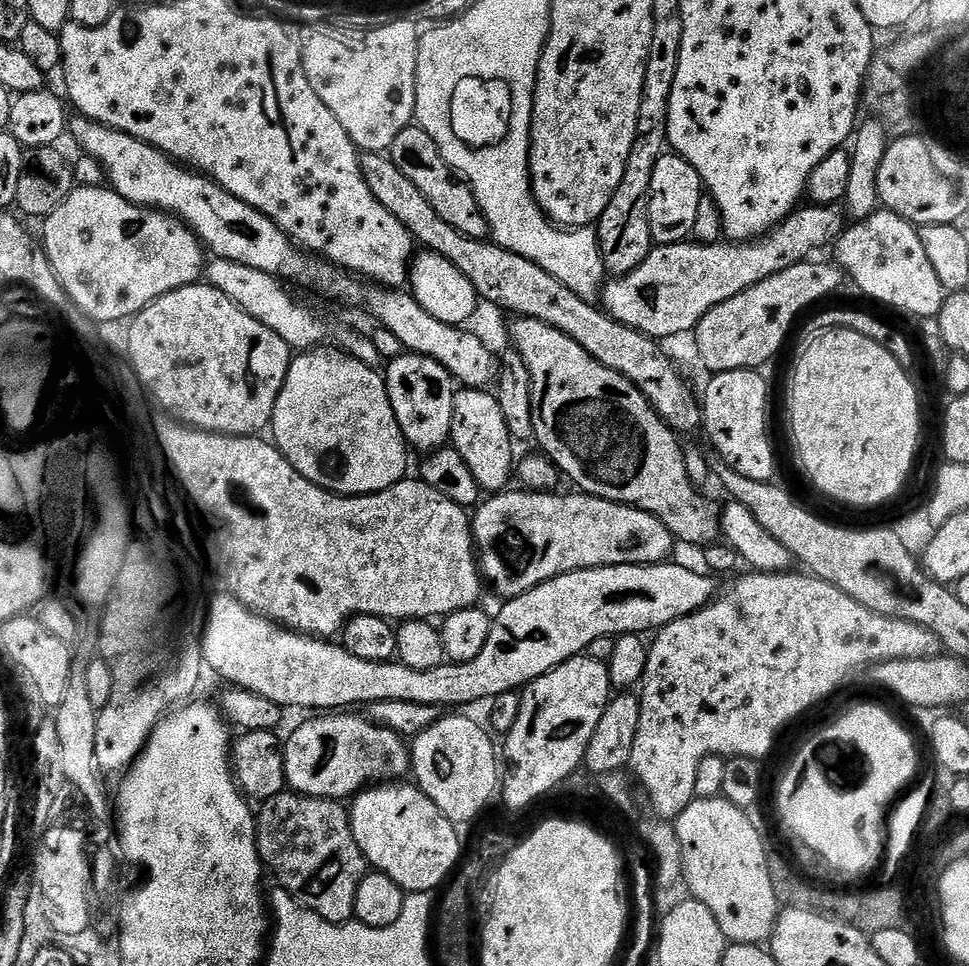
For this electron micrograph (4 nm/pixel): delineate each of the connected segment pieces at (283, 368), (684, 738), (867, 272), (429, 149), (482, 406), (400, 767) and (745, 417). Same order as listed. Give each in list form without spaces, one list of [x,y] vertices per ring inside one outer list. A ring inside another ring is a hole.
[[[207,282],[186,284],[176,290],[170,290],[166,294],[162,294],[162,298],[150,302],[141,312],[137,312],[132,317],[132,329],[126,353],[128,353],[129,358],[127,357],[127,359],[130,361],[131,367],[143,387],[152,396],[156,395],[157,400],[172,411],[169,413],[175,419],[202,432],[227,432],[230,436],[255,436],[263,433],[263,428],[265,431],[271,425],[274,406],[278,402],[278,394],[284,389],[288,368],[294,359],[293,349],[289,348],[287,340],[278,338],[278,334],[274,334],[274,330],[270,330],[270,326],[262,326],[262,322],[258,322],[258,318],[250,318],[250,314],[246,314],[246,310],[239,308],[229,296],[222,294],[222,290],[218,290],[213,284]]]
[[[789,570],[786,572],[753,572],[749,571],[748,576],[744,576],[733,588],[728,588],[719,593],[712,603],[704,608],[700,608],[694,614],[678,618],[670,622],[665,628],[659,629],[655,633],[648,649],[648,669],[644,671],[642,689],[639,693],[640,709],[642,718],[638,724],[638,734],[634,740],[634,754],[630,772],[636,775],[635,783],[648,791],[648,796],[652,799],[651,811],[661,820],[669,822],[675,821],[676,817],[690,806],[693,800],[697,799],[694,790],[694,782],[698,778],[698,766],[711,756],[722,756],[731,758],[734,756],[745,756],[751,760],[763,761],[764,756],[772,752],[772,747],[776,744],[776,739],[784,732],[787,724],[792,724],[803,712],[811,710],[815,704],[823,702],[827,696],[832,696],[855,672],[871,669],[877,664],[884,664],[888,660],[917,660],[918,658],[930,658],[941,655],[942,641],[940,637],[930,630],[923,628],[920,624],[915,624],[909,620],[894,620],[890,616],[883,616],[874,610],[866,610],[862,602],[854,602],[850,594],[842,594],[838,586],[834,586],[825,580],[819,580],[816,576],[805,574],[800,570]]]
[[[877,210],[866,219],[845,228],[834,245],[835,263],[869,296],[888,308],[909,312],[915,318],[937,317],[946,297],[934,266],[922,247],[917,225],[887,210]]]
[[[418,126],[402,130],[402,134],[394,138],[390,155],[394,166],[398,166],[398,170],[402,170],[402,174],[406,174],[406,178],[410,178],[410,182],[414,182],[418,190],[422,190],[423,196],[430,201],[430,206],[438,210],[442,222],[450,222],[454,230],[463,232],[466,236],[484,238],[489,235],[488,223],[474,198],[472,187],[453,172],[450,165],[442,158],[442,150],[438,150],[434,138],[430,138],[426,130]]]
[[[461,387],[454,398],[454,422],[450,437],[451,447],[462,454],[464,464],[470,466],[470,472],[485,493],[499,494],[509,487],[508,479],[514,476],[512,447],[514,441],[502,418],[502,406],[491,391],[482,388]]]
[[[320,714],[317,720],[298,725],[288,740],[286,736],[282,747],[291,791],[344,802],[369,786],[400,782],[411,773],[412,749],[405,737],[375,724],[367,715],[352,715],[356,714]]]
[[[754,368],[726,370],[715,373],[702,395],[702,428],[708,431],[708,440],[716,447],[719,459],[738,474],[754,478],[754,482],[772,482],[776,477],[776,452],[772,449],[772,436],[768,433],[768,384],[763,371]]]

